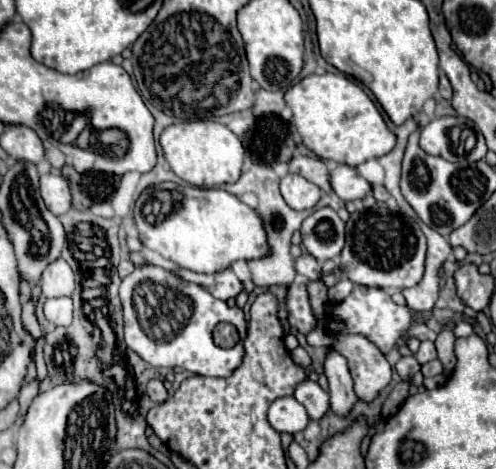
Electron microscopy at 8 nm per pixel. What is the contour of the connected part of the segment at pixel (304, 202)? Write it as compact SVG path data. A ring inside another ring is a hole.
M288 173L282 183L280 183L280 191L282 191L282 197L284 201L292 207L292 209L312 209L316 207L316 203L320 201L320 187L316 187L314 183L306 181L304 177L300 175L292 175Z

